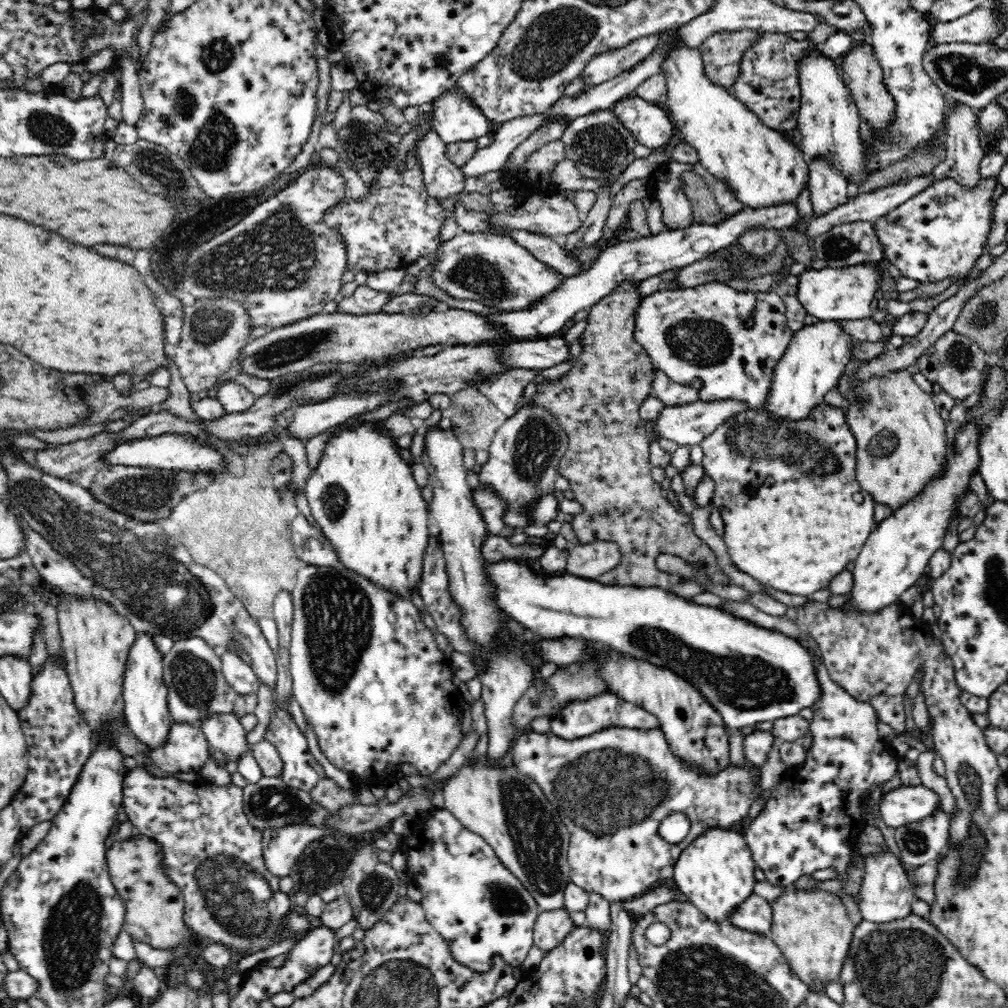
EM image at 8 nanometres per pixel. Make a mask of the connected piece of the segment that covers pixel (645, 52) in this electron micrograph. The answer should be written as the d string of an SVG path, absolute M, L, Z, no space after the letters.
M660 33L638 37L630 44L604 54L592 56L580 78L584 78L586 87L602 84L628 70L632 70L641 60L648 58L660 45Z

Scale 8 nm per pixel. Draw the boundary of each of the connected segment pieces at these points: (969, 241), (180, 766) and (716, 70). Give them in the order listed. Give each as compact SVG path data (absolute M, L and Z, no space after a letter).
M994 177L981 179L976 188L961 186L953 178L934 181L932 186L873 222L885 258L898 269L900 276L920 282L938 283L951 278L954 283L966 277L974 269L976 260L986 252L993 206L999 191L1000 186Z
M174 720L171 722L168 740L166 740L164 747L158 748L157 750L150 749L149 762L168 774L191 772L192 774L200 775L200 772L209 759L212 760L211 748L200 726L196 727L190 724L178 724Z
M738 30L738 32L716 32L712 36L708 36L699 49L704 64L704 73L714 84L719 84L726 88L730 88L735 83L738 74L740 74L741 58L743 52L751 45L754 39L757 39L762 33L759 30Z

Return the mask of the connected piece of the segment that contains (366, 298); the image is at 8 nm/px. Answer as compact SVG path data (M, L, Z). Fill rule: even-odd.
M365 285L358 286L352 296L342 297L338 305L338 312L356 315L380 313L392 298L393 295L387 292L372 290Z

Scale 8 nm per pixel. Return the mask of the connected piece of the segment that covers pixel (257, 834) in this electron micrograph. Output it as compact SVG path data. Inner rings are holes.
M137 767L127 772L122 786L122 795L122 806L132 825L136 827L136 830L138 830L140 835L146 838L151 838L160 845L161 851L163 852L163 872L165 872L165 875L172 880L172 883L176 884L176 887L180 888L180 893L185 903L183 919L191 930L197 932L198 935L206 936L206 938L214 940L214 942L220 945L226 945L228 948L236 948L236 952L242 954L244 957L258 951L266 951L276 948L278 938L282 936L282 931L286 930L282 922L292 910L294 901L290 894L284 894L284 892L280 891L280 878L270 874L268 868L266 868L266 863L263 859L263 832L254 829L254 827L248 823L248 818L244 813L243 808L242 788L238 788L238 786L235 786L233 783L225 785L224 787L218 787L208 782L189 784L173 777L157 778L156 776L149 774L145 769Z

